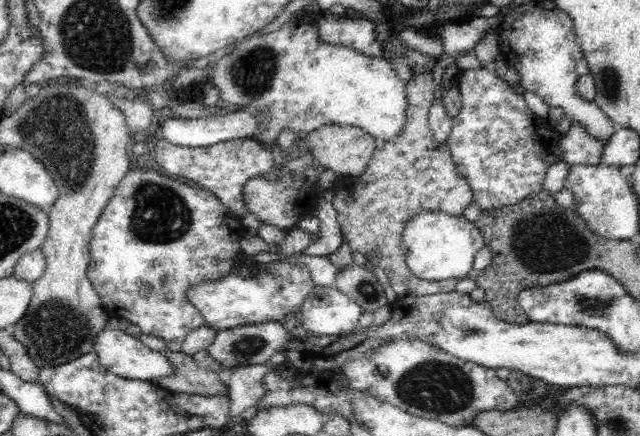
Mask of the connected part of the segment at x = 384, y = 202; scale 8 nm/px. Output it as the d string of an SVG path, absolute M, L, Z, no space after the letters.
M431 72L417 74L406 84L407 110L403 133L392 142L381 143L377 146L370 163L360 175L338 177L337 182L331 188L333 205L338 214L337 220L351 251L360 252L367 259L381 266L387 274L394 292L399 297L420 297L421 295L451 292L455 291L457 286L457 279L423 283L423 279L419 279L409 272L410 269L404 262L403 253L400 250L404 228L409 222L409 218L413 218L415 214L419 214L423 210L440 210L443 214L462 216L463 210L471 202L474 202L473 191L469 183L465 181L463 173L453 163L448 145L437 143L429 129L428 114L435 98L433 78L434 74Z

